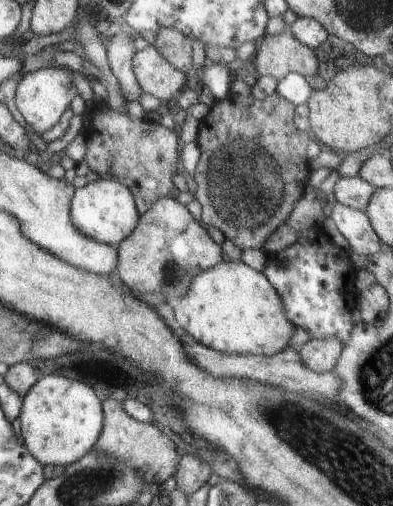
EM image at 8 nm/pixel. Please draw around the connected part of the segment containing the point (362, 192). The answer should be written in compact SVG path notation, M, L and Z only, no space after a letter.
M360 176L340 177L334 187L334 196L338 203L350 208L365 211L372 194L372 185Z

